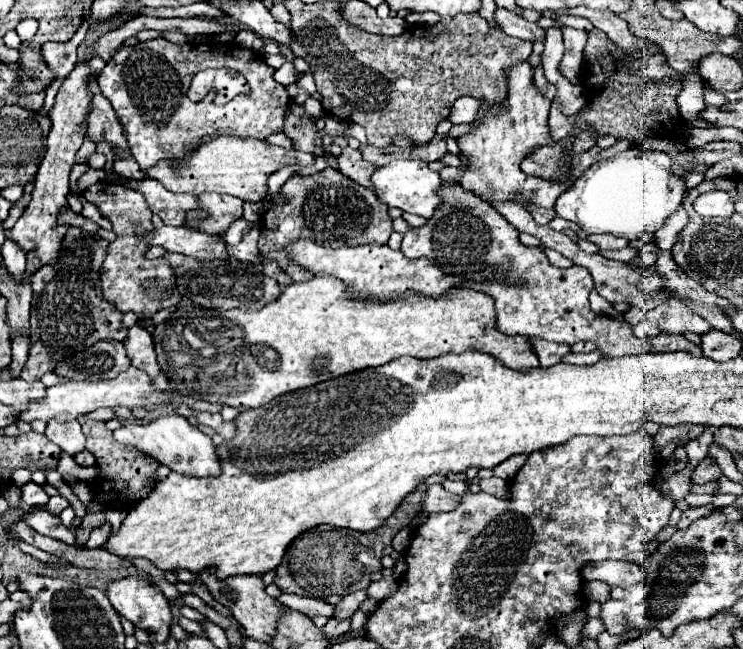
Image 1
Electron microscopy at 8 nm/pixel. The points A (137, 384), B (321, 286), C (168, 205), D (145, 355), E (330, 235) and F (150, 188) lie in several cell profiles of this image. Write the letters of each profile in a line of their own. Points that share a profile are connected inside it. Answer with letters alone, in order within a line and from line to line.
A
B
C F
D
E

